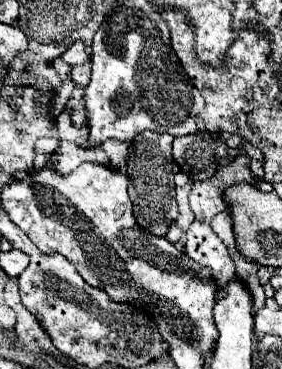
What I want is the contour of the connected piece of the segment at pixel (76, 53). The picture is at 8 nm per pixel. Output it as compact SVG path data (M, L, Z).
M75 41L67 51L63 51L61 59L67 61L69 65L79 65L79 63L89 61L89 53L85 51L85 45L83 45L83 43L77 43L77 41Z

